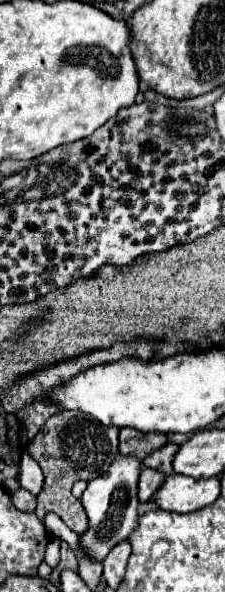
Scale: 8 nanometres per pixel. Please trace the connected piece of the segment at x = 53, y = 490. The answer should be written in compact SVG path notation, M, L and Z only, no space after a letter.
M65 411L45 421L37 437L29 443L29 455L39 463L45 475L45 487L37 495L37 509L35 509L39 519L43 519L47 511L53 511L77 535L81 535L87 529L85 509L81 501L73 499L71 487L75 481L81 479L91 481L107 471L107 467L119 455L117 437L119 437L119 429L105 427L95 417L83 415L83 411Z

